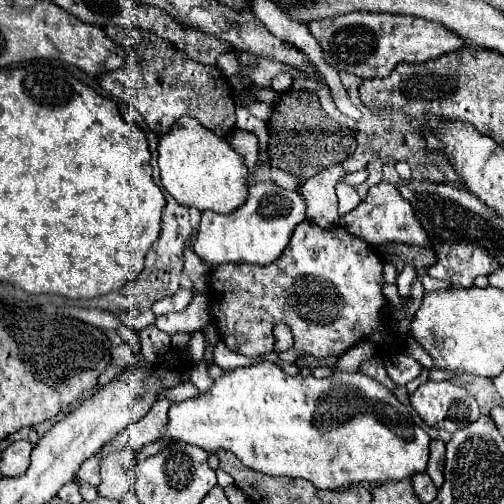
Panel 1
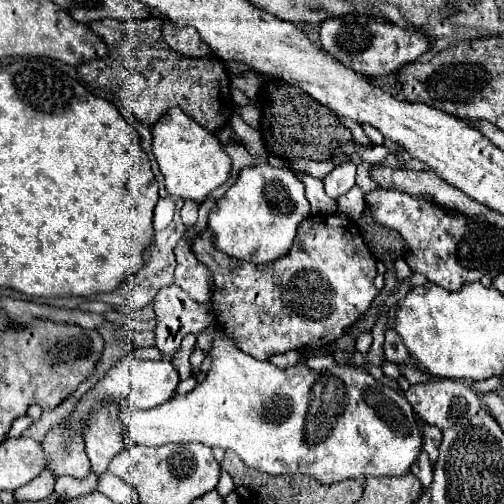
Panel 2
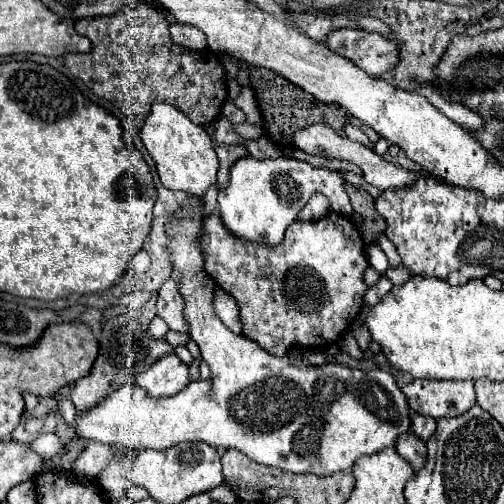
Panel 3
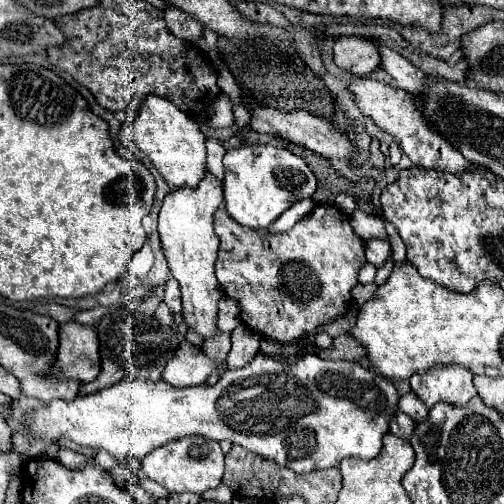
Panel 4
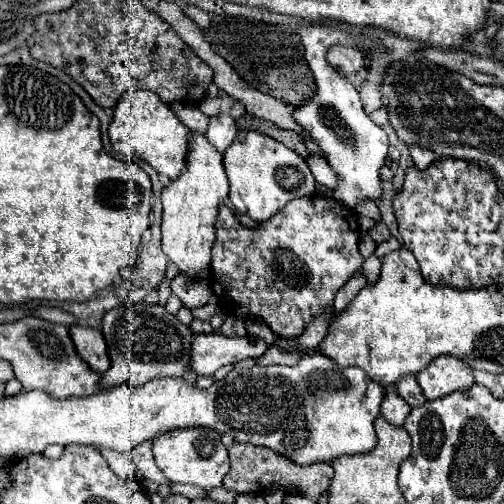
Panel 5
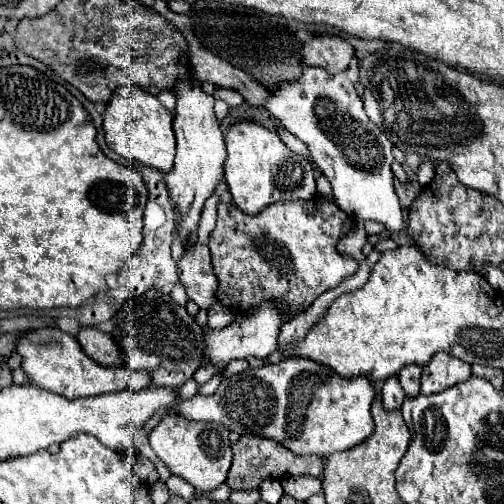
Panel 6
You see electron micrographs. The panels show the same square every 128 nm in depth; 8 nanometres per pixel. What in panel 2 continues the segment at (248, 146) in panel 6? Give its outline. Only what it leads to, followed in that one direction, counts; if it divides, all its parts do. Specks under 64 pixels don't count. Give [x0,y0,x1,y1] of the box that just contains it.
[208,162,356,264]

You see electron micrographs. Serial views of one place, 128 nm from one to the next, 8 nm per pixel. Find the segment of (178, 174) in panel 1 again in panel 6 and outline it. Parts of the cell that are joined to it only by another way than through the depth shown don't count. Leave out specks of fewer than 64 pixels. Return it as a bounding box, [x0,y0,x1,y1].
[102,86,176,174]

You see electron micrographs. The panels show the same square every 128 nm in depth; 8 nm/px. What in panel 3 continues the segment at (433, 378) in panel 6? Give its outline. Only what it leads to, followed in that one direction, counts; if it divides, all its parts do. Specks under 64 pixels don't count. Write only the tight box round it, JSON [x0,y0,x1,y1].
[402,380,476,420]

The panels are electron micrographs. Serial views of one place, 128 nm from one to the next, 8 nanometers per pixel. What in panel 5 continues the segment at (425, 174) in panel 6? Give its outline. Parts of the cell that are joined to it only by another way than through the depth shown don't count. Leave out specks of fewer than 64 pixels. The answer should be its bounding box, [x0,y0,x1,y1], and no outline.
[408,144,440,168]

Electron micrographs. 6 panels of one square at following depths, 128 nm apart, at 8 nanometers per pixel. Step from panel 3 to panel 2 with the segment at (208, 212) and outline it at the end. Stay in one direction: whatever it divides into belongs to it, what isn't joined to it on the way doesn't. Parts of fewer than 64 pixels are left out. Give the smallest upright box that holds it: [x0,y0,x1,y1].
[176,234,212,302]

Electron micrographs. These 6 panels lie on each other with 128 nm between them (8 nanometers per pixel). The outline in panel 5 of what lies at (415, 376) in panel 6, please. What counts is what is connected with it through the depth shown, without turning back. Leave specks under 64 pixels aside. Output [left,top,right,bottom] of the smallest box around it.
[396,376,426,408]

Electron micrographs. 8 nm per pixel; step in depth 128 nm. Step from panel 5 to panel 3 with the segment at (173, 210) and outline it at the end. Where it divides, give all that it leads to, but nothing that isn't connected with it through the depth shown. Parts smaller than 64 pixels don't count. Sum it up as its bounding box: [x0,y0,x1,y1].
[76,198,412,500]

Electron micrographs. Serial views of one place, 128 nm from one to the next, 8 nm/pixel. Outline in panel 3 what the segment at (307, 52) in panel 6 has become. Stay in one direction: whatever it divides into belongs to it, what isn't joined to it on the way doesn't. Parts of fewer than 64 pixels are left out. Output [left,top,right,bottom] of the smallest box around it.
[326,28,400,76]

